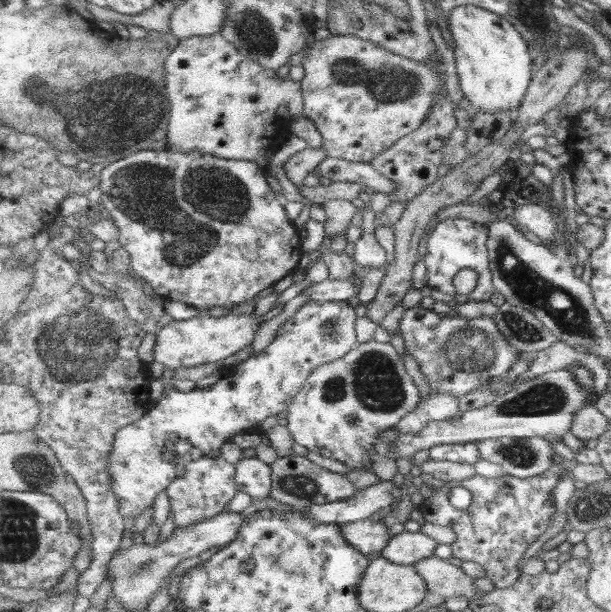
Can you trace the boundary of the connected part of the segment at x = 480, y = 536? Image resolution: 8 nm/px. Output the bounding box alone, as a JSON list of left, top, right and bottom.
[419,462,567,587]

